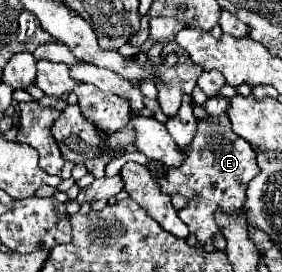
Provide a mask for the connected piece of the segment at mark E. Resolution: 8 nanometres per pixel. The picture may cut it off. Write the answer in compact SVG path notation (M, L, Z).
M209 98L205 102L207 112L211 116L207 120L197 122L197 134L191 142L191 148L185 150L187 164L183 168L165 168L165 178L155 178L155 182L163 188L165 194L183 194L189 204L185 210L179 212L179 218L189 226L191 234L197 236L199 244L211 244L211 236L219 234L215 228L215 208L227 208L227 212L243 214L243 198L249 180L255 176L257 164L255 164L255 152L247 140L243 140L239 134L233 132L231 122L227 120L227 104L229 98Z

